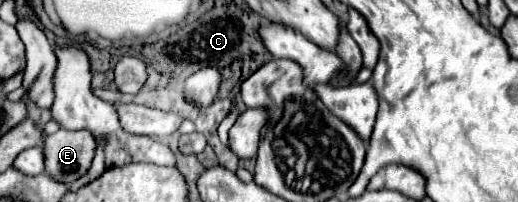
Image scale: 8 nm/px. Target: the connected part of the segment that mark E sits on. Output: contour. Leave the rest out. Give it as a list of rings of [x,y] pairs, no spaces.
[[[60,129],[44,141],[46,171],[64,183],[72,183],[86,175],[96,151],[96,137],[90,131]]]

